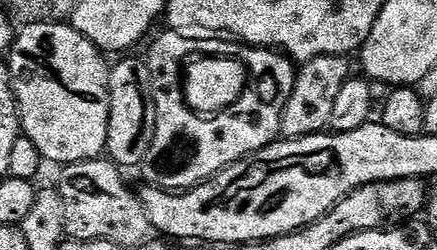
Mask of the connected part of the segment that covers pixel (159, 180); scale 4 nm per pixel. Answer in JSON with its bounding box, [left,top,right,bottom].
[141,31,296,191]

